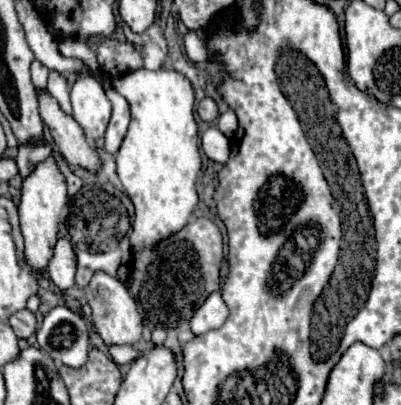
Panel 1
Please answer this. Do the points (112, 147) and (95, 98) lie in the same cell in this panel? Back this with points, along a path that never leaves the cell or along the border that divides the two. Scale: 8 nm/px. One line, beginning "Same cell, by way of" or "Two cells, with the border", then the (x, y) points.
Two cells, with the border (103, 138), (105, 136), (112, 113), (112, 105), (111, 102), (108, 100), (108, 97)

